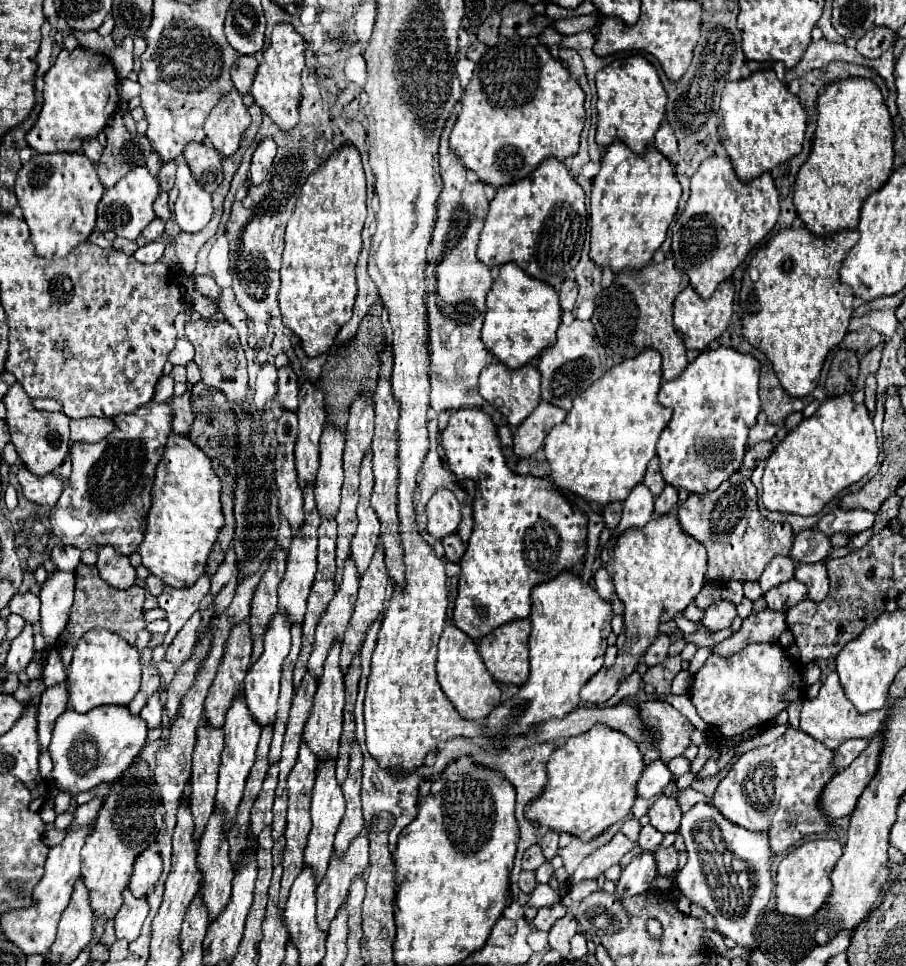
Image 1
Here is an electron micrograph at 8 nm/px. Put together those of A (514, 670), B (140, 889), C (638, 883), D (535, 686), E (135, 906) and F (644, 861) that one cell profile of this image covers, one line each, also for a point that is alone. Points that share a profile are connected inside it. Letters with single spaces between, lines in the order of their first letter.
A
B
C F
D
E

